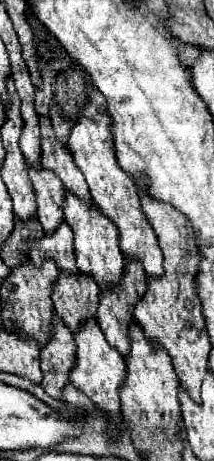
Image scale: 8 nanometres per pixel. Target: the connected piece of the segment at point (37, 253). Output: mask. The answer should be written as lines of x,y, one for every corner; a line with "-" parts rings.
62,221
52,235
42,235
40,239
32,241
28,257
32,263
42,263
44,259
54,259
58,269
64,267
64,271
76,271
72,229
68,227
68,223

